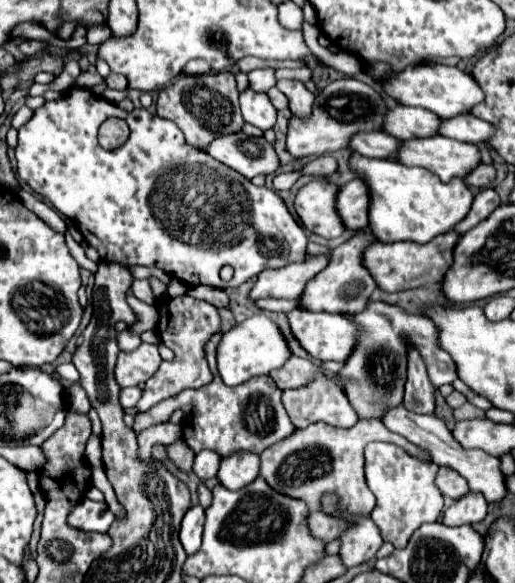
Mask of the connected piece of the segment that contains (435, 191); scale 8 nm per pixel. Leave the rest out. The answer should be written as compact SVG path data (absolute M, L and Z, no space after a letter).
M352 154L350 166L360 172L370 186L370 230L380 242L410 240L426 244L450 232L468 214L474 200L464 180L454 178L450 182L440 182L438 176L424 168L406 168L394 160L370 160L358 154Z

